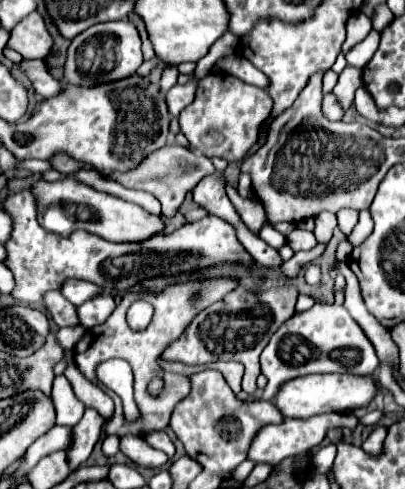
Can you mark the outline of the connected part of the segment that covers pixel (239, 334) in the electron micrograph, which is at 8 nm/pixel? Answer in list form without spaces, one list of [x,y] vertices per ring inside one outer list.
[[[293,283],[283,287],[273,287],[263,293],[253,293],[249,289],[239,287],[231,291],[223,301],[213,303],[193,319],[189,331],[177,343],[171,343],[165,353],[161,355],[163,361],[179,361],[185,365],[205,365],[213,361],[239,361],[245,365],[243,377],[243,391],[253,395],[257,391],[257,377],[259,377],[259,355],[269,343],[271,335],[281,327],[285,319],[295,313],[297,301],[297,287]]]

